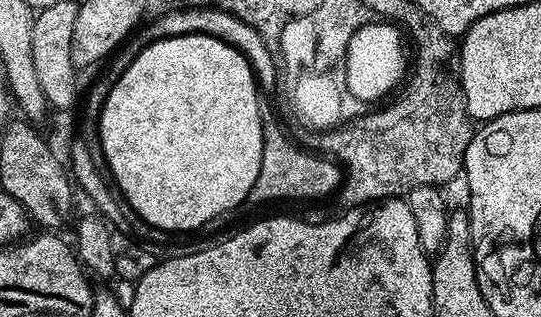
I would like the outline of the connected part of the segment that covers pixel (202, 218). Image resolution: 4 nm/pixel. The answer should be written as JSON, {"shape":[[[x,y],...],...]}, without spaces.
{"shape":[[[195,33],[186,34],[183,37],[161,38],[160,41],[144,44],[140,54],[133,59],[128,70],[121,75],[116,85],[109,91],[109,97],[105,99],[99,117],[99,139],[104,151],[104,159],[110,176],[114,178],[118,192],[129,206],[130,212],[155,229],[172,229],[173,232],[179,233],[182,229],[199,229],[202,225],[209,224],[214,217],[237,208],[243,200],[246,202],[251,196],[251,188],[257,179],[257,171],[261,171],[265,118],[259,114],[259,97],[261,98],[261,93],[257,88],[256,75],[252,72],[250,63],[242,53],[219,38]]]}

